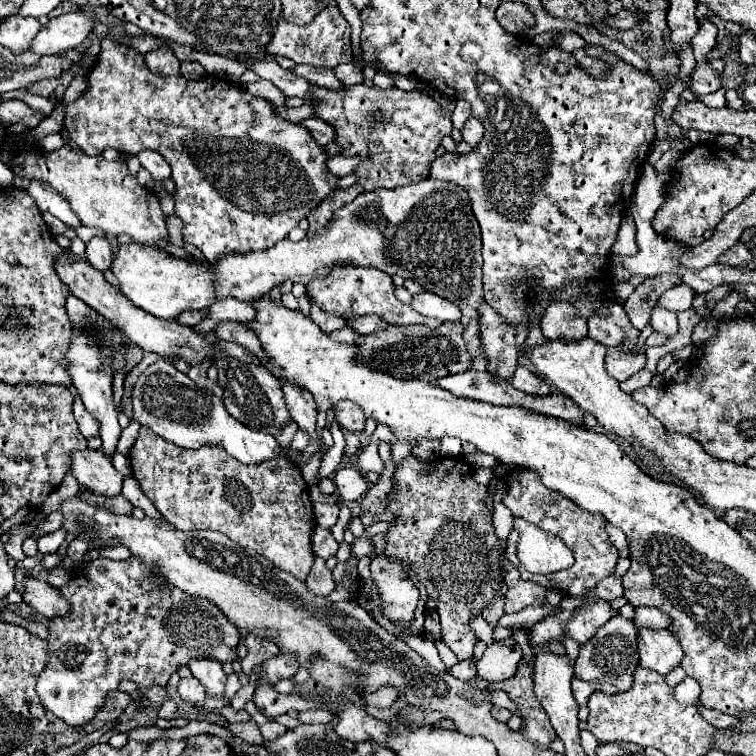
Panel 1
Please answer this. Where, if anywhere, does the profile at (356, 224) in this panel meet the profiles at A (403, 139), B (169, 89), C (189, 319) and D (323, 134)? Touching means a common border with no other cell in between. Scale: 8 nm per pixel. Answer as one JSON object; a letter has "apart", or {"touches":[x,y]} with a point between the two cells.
{"A":{"touches":[396,187]},"B":{"touches":[246,251]},"C":{"touches":[190,310]},"D":"apart"}

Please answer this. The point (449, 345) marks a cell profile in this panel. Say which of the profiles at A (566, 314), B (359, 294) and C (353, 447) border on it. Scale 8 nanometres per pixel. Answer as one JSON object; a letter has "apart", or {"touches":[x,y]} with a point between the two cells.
{"A":"apart","B":{"touches":[416,324]},"C":"apart"}

